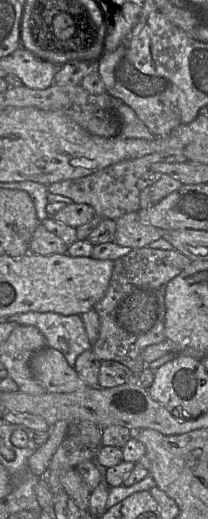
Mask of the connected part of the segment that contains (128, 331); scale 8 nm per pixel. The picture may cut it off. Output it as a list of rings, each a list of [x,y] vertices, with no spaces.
[[[143,247],[132,249],[114,261],[108,290],[94,309],[99,321],[99,337],[92,350],[102,360],[113,360],[140,375],[148,365],[142,357],[143,350],[164,341],[165,303],[168,282],[186,269],[192,261],[181,252]]]

